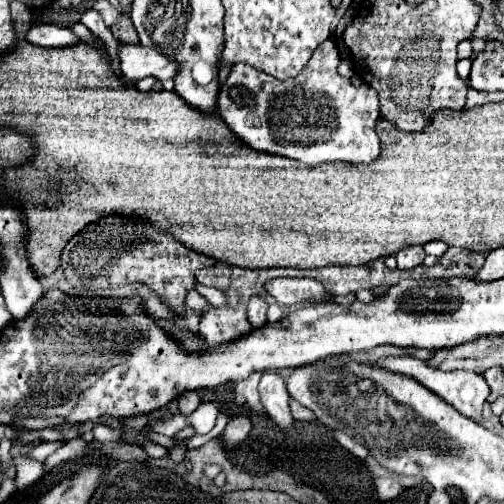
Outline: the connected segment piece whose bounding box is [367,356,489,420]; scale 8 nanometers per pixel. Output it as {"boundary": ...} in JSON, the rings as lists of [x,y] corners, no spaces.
{"boundary":[[[385,356],[385,358],[379,358],[375,362],[367,362],[367,366],[379,368],[379,370],[393,370],[395,374],[413,376],[417,382],[421,382],[423,386],[427,386],[429,390],[433,390],[437,396],[441,396],[445,402],[449,402],[455,410],[459,410],[463,416],[467,416],[471,420],[481,420],[483,418],[481,404],[485,404],[485,400],[489,396],[489,386],[483,380],[483,376],[479,376],[479,374],[465,372],[465,370],[441,372],[441,370],[429,368],[423,360],[415,360],[415,358],[407,358],[407,356]]]}

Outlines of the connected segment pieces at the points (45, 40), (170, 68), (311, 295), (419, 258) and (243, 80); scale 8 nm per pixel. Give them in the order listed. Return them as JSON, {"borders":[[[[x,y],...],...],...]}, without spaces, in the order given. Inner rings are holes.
{"borders":[[[[55,24],[31,26],[25,34],[25,40],[43,48],[63,48],[63,46],[73,46],[79,42],[79,38],[69,28],[61,28]]],[[[123,44],[119,48],[119,60],[121,60],[121,74],[129,80],[141,80],[147,76],[155,76],[159,80],[171,80],[177,70],[181,70],[179,62],[173,62],[173,58],[165,58],[165,54],[145,48],[145,46],[133,46]]],[[[273,278],[265,282],[265,292],[281,304],[295,304],[299,300],[325,300],[329,296],[313,278]]],[[[407,246],[405,250],[397,252],[397,268],[399,270],[415,268],[415,266],[419,266],[423,262],[423,258],[425,258],[423,246]]],[[[327,39],[321,43],[311,56],[311,62],[301,70],[295,80],[275,80],[269,74],[261,74],[251,66],[233,66],[229,78],[219,90],[219,114],[227,122],[227,126],[241,138],[247,146],[269,152],[281,154],[287,158],[301,160],[305,164],[321,164],[321,162],[349,162],[349,164],[367,164],[379,156],[379,138],[375,134],[375,122],[381,118],[377,90],[369,84],[353,86],[351,80],[341,78],[337,74],[339,66],[339,50],[335,42]],[[243,88],[253,94],[255,102],[243,102]]]]}

